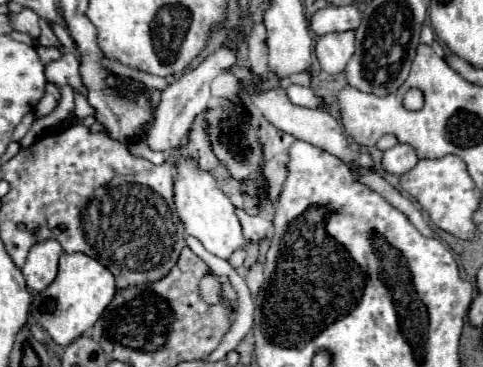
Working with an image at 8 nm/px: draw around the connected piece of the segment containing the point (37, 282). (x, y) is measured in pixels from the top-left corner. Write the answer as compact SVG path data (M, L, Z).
M55 239L41 241L29 249L25 267L21 269L27 287L33 291L43 291L57 275L57 261L61 255L61 245Z

